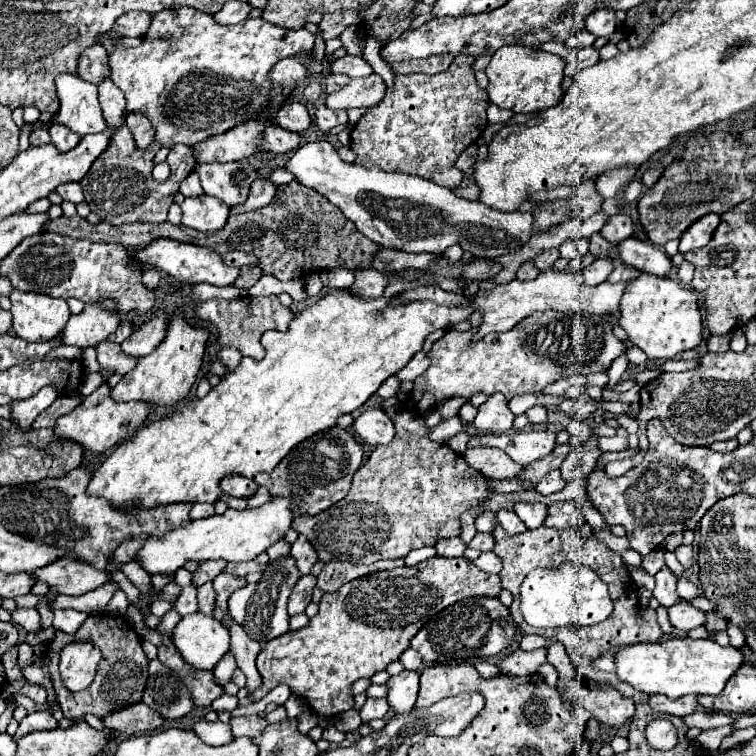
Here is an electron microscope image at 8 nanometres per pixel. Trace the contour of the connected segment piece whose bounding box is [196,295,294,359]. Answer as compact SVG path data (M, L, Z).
M270 295L270 297L242 297L242 299L234 299L234 301L210 299L210 301L204 301L204 303L196 305L196 315L202 321L210 321L218 327L218 331L220 331L218 343L220 345L236 347L242 355L250 355L254 359L264 357L264 347L260 343L262 333L268 330L287 331L288 323L294 317L292 311L288 307L284 307L278 301L276 295Z

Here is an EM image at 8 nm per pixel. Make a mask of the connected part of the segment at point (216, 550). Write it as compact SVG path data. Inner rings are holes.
M270 499L258 509L228 509L224 515L206 517L200 521L192 521L186 527L176 527L162 537L148 537L142 549L134 555L134 561L152 577L160 573L176 573L188 561L250 561L256 555L264 553L278 537L284 537L292 525L292 507L298 499Z

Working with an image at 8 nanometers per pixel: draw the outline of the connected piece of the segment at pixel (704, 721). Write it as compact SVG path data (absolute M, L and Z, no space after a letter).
M700 707L696 713L692 713L690 717L684 717L688 727L698 727L698 729L714 729L714 727L722 727L722 725L732 725L734 717L726 715L726 713L718 713L712 709L704 709Z

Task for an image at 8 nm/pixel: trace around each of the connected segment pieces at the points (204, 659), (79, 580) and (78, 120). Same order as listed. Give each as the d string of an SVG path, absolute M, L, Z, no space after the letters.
M194 613L180 619L172 639L186 659L198 669L214 669L228 651L228 629L210 615Z
M54 561L54 565L46 565L46 569L38 569L34 575L56 587L59 594L70 597L84 595L110 581L108 571L100 571L84 561Z
M64 75L56 79L56 87L60 99L56 123L62 121L66 127L82 137L106 129L96 85L82 81L78 75Z

